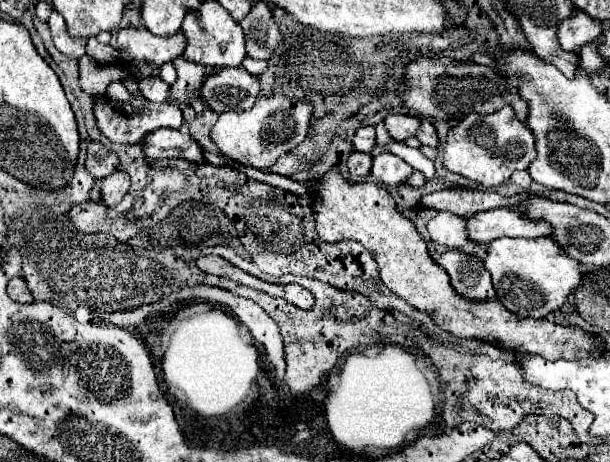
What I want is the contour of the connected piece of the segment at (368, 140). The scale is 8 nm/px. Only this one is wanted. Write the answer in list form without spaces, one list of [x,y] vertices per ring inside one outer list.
[[[361,126],[353,134],[353,148],[357,152],[371,152],[375,148],[375,128],[373,126]]]

